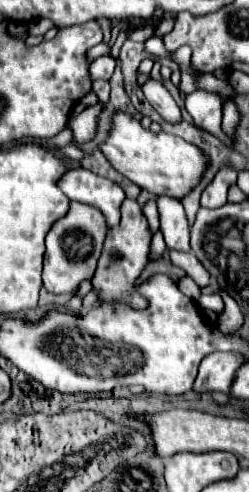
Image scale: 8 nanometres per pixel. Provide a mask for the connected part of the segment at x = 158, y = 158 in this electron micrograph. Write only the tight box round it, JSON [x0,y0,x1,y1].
[100,111,208,199]

